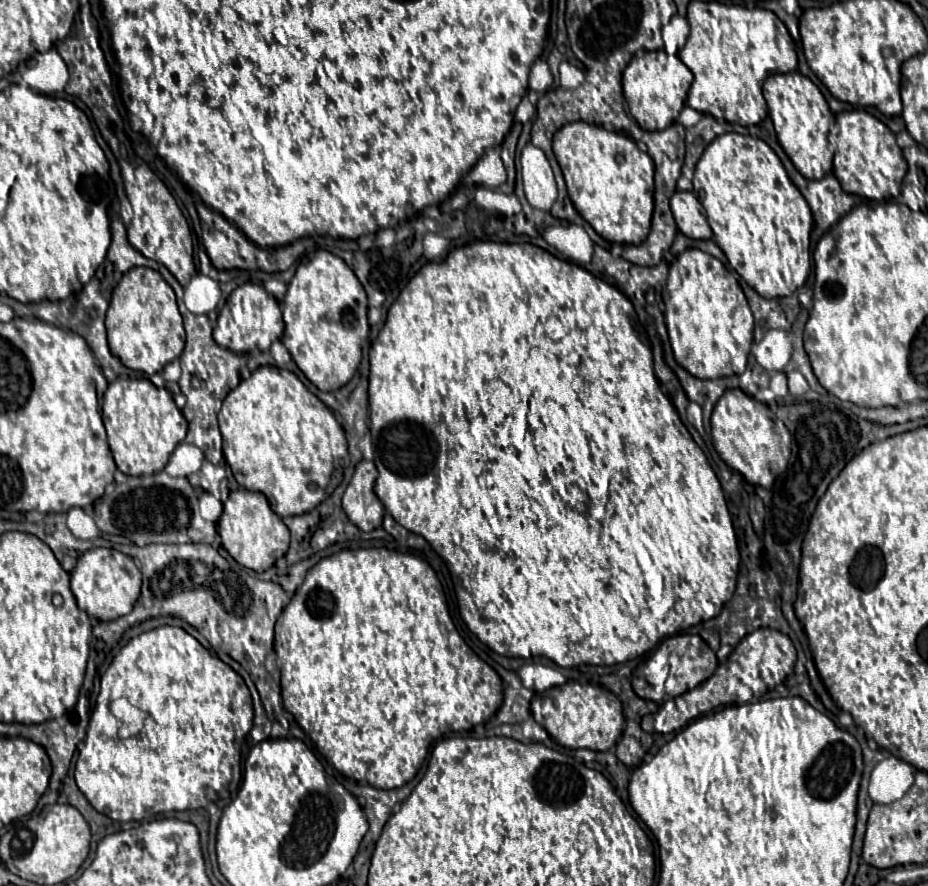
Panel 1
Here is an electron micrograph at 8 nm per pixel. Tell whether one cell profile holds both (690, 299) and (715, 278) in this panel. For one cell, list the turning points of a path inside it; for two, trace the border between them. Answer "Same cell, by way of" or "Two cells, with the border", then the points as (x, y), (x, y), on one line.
Same cell, by way of (698, 305), (715, 304)

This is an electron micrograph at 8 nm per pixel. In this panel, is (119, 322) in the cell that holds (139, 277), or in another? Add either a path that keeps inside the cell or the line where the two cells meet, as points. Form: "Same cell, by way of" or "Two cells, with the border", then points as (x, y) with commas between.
Same cell, by way of (132, 303)

